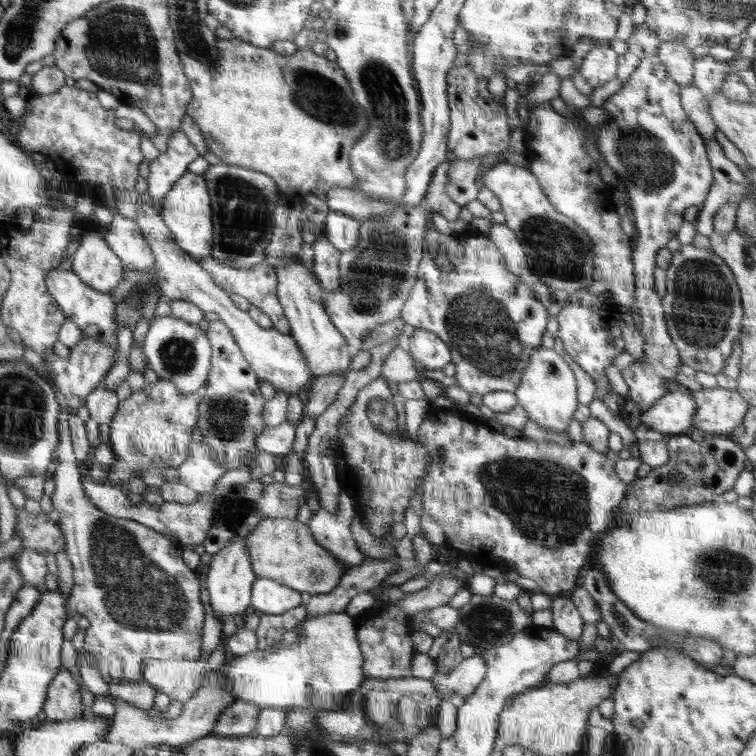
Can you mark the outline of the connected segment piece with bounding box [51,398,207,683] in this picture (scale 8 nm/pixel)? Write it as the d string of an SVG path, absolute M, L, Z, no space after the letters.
M59 398L59 401L58 445L51 470L56 490L51 500L65 540L65 552L74 570L75 584L66 608L70 614L85 615L89 620L83 648L92 655L93 667L107 683L143 682L141 672L146 659L191 661L202 655L203 624L207 615L201 599L202 584L196 572L183 562L178 542L140 522L106 515L88 501L70 439L67 407L63 399Z

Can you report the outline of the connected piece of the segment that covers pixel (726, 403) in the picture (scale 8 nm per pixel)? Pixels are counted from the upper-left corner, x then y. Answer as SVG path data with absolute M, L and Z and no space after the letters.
M670 381L670 391L682 390L691 394L696 403L692 430L700 429L706 435L732 436L734 430L743 423L749 404L735 389L712 388L692 391Z

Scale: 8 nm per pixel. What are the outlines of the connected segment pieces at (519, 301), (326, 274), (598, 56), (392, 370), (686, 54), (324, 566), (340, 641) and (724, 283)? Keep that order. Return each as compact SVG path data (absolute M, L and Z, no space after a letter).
M434 229L425 232L423 242L424 252L417 270L417 281L404 303L401 317L416 329L433 332L445 341L456 366L454 377L465 391L481 395L499 390L514 392L528 366L530 355L542 347L549 314L547 308L519 276L505 267L502 253L488 235L453 238Z
M317 231L313 245L313 273L324 291L337 291L340 284L339 258L341 252Z
M594 46L583 58L580 72L592 88L604 86L614 80L619 55L608 46Z
M396 346L386 355L381 366L381 376L384 380L399 382L422 380L421 374L414 367L413 356L406 349Z
M661 41L656 55L678 86L694 84L694 55L688 47L672 41Z
M265 518L244 538L256 578L277 581L305 596L332 592L342 579L342 568L336 557L322 548L314 540L310 527L298 519Z
M345 611L314 615L292 630L266 650L256 649L248 654L235 655L231 661L226 660L223 672L229 678L229 690L239 700L258 704L258 707L288 710L292 707L316 708L337 711L348 694L354 692L366 679L363 673L363 656L356 636L356 620Z
M682 245L673 252L666 271L666 295L661 299L665 321L672 342L677 346L682 363L690 365L696 372L718 374L732 354L735 338L741 331L743 306L741 292L730 267L711 249L700 249Z

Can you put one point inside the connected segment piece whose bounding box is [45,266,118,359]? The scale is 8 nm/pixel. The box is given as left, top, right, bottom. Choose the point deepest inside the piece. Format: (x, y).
(94, 312)

